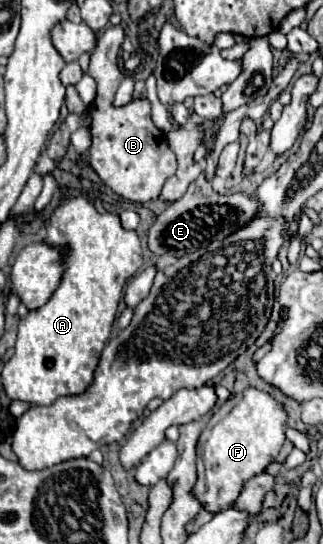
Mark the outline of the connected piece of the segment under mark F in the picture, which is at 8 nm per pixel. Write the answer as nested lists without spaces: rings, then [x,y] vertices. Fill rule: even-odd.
[[[247,388],[243,394],[233,394],[233,398],[229,398],[209,418],[209,422],[197,442],[197,482],[191,490],[205,510],[217,512],[217,510],[233,504],[237,500],[237,496],[241,494],[245,482],[267,470],[267,466],[277,458],[281,444],[285,440],[285,434],[283,434],[285,422],[287,422],[287,414],[279,408],[279,404],[267,392],[261,392],[255,388]]]

